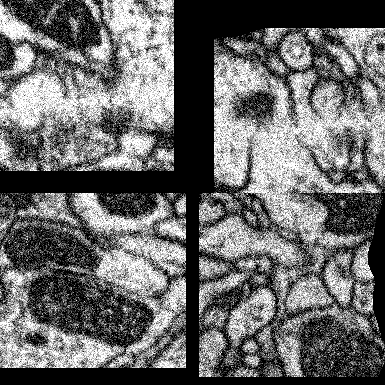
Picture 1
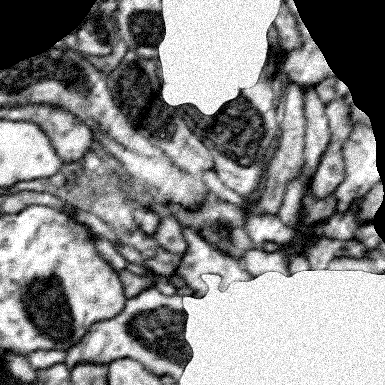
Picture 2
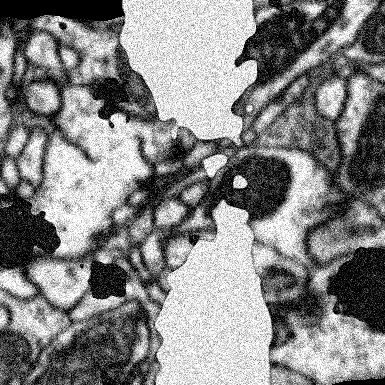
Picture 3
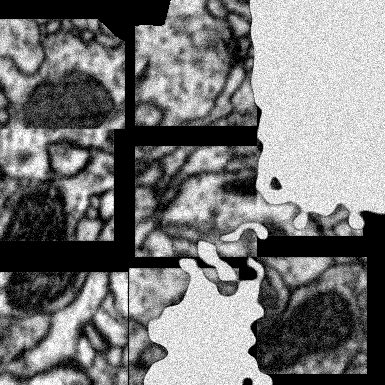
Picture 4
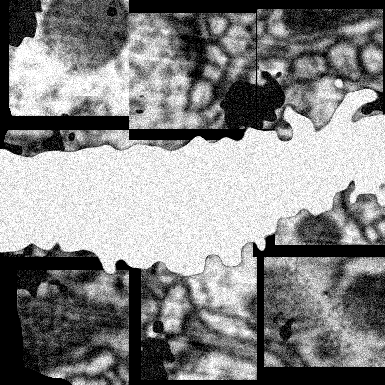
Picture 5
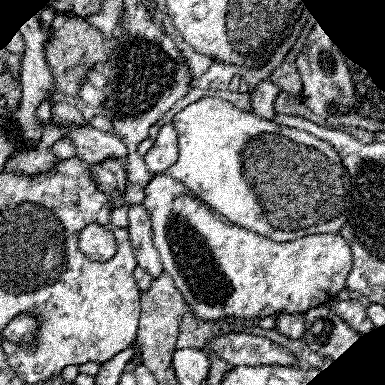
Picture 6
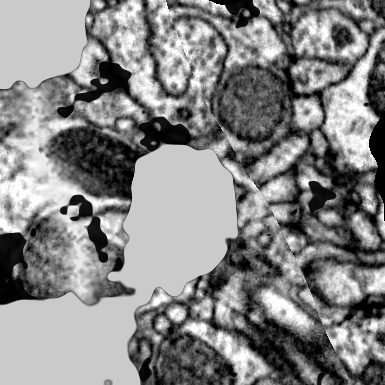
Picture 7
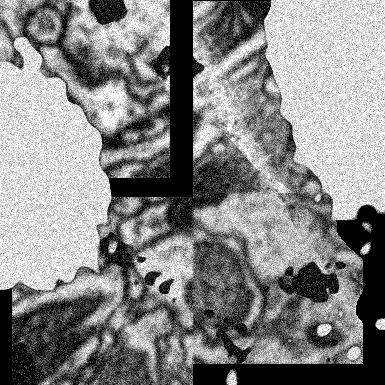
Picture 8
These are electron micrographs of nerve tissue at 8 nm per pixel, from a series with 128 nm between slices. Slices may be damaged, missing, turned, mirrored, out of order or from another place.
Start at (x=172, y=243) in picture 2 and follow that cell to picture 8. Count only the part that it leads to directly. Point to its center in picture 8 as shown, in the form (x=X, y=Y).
(x=132, y=204)

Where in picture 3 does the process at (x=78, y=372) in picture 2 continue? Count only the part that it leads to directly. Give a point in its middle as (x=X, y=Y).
(x=43, y=97)

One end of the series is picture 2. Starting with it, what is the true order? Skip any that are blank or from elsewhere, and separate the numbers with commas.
2, 1, 3, 8, 7, 6, 4, 5

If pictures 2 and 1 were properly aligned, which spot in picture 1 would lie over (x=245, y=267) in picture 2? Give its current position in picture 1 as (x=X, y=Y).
(x=254, y=264)

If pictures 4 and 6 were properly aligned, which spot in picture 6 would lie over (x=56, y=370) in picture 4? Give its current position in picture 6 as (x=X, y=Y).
(x=207, y=15)

